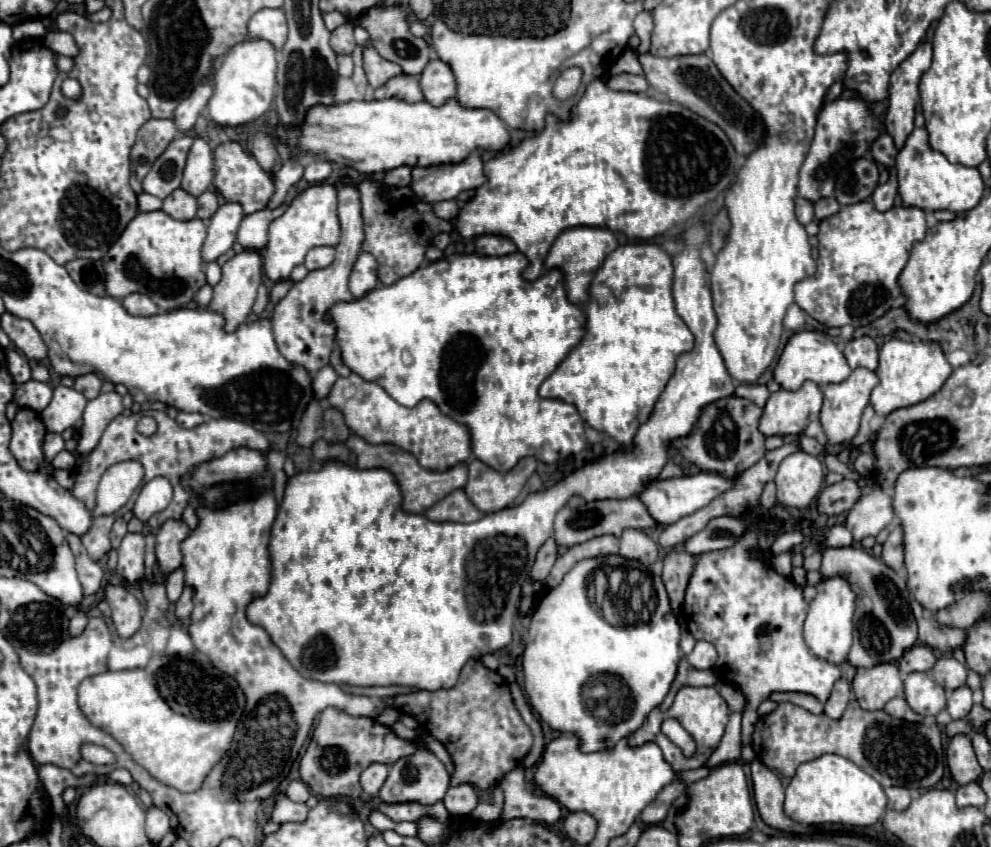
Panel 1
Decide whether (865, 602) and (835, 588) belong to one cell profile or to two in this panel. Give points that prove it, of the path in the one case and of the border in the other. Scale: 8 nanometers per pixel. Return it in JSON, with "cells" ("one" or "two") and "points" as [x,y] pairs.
{"cells":"two","points":[[822,580],[841,577],[848,581],[849,588],[852,588],[855,596],[856,610],[853,616],[853,645],[848,655],[847,665]]}

